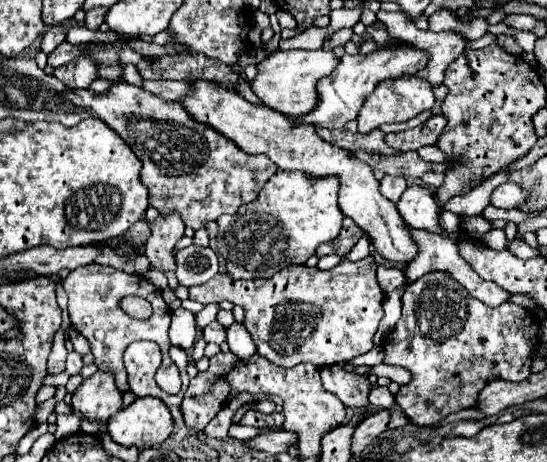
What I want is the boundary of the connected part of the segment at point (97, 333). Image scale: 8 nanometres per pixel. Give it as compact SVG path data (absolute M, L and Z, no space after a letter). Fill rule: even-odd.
M90 264L84 268L76 268L68 274L68 278L62 280L62 286L68 294L68 314L72 326L76 326L90 342L90 350L94 354L94 362L100 370L112 370L116 376L116 384L122 392L128 390L126 382L126 368L122 362L122 354L126 346L134 340L152 340L160 346L162 350L162 364L156 372L155 380L168 394L178 394L180 392L180 374L176 364L168 356L170 340L168 340L168 328L170 328L170 308L162 300L162 292L148 282L144 276L136 274L126 274L120 270L114 270L110 266L100 266L100 264ZM124 296L142 296L152 304L152 316L146 320L136 320L128 316L120 308L120 300Z

